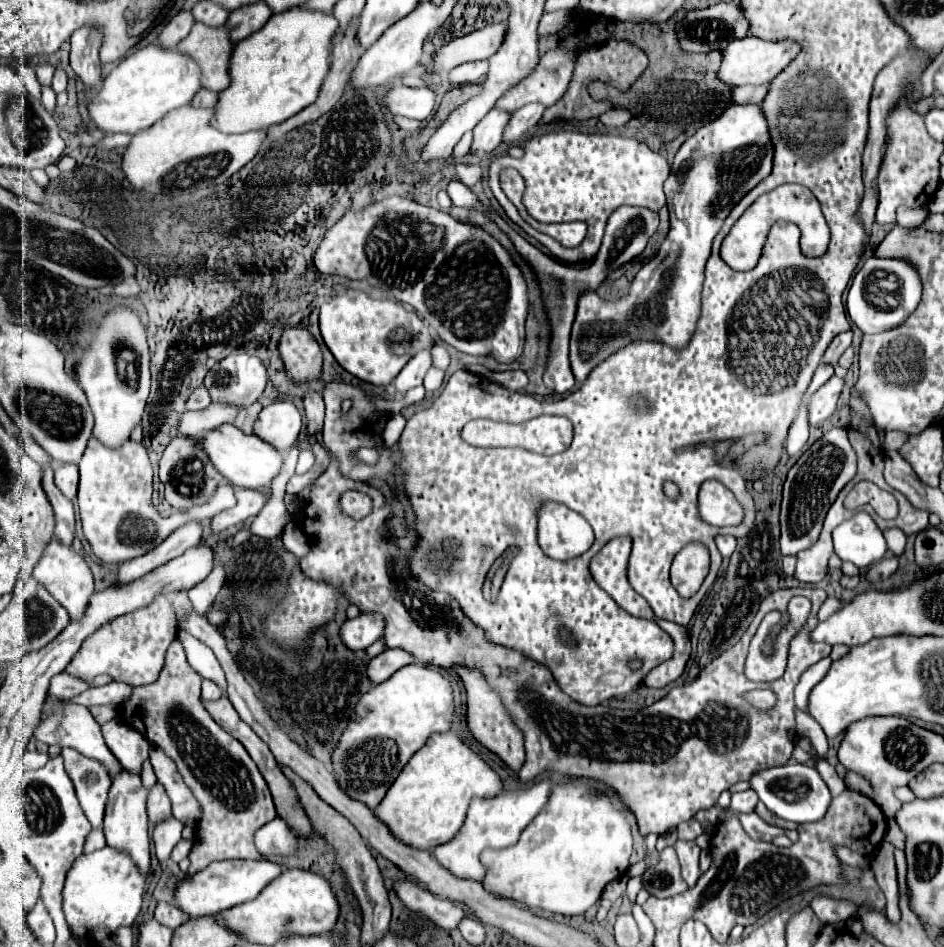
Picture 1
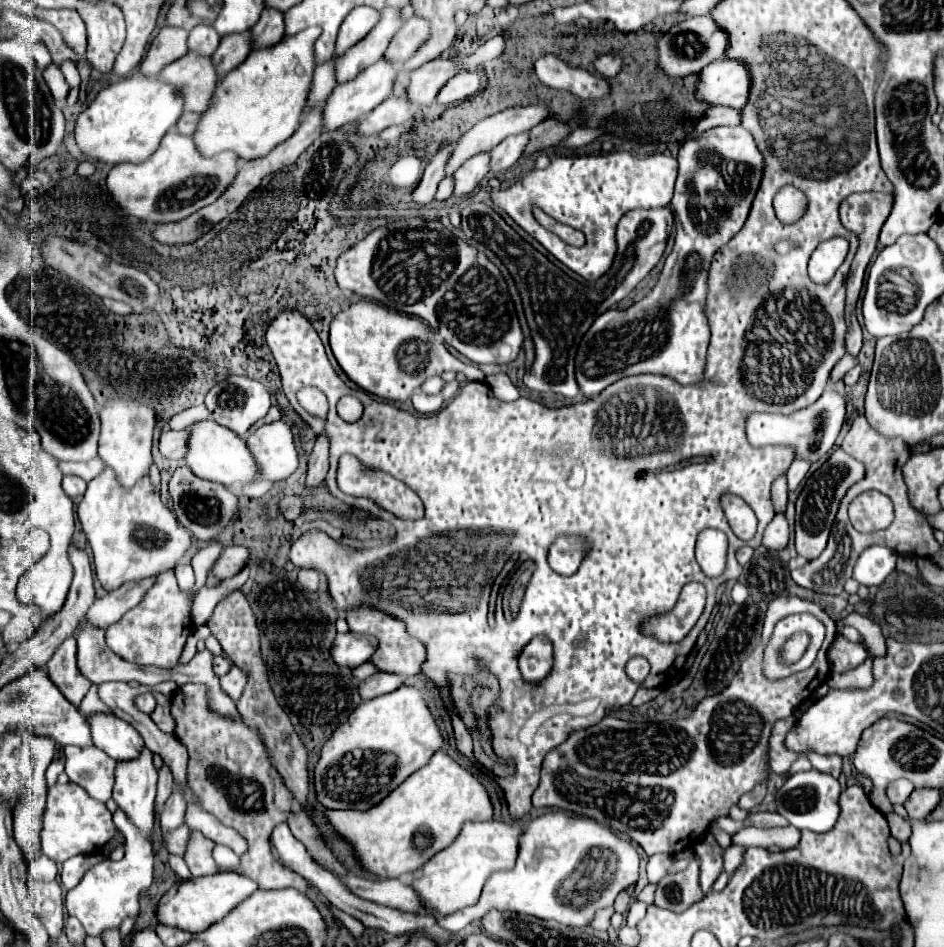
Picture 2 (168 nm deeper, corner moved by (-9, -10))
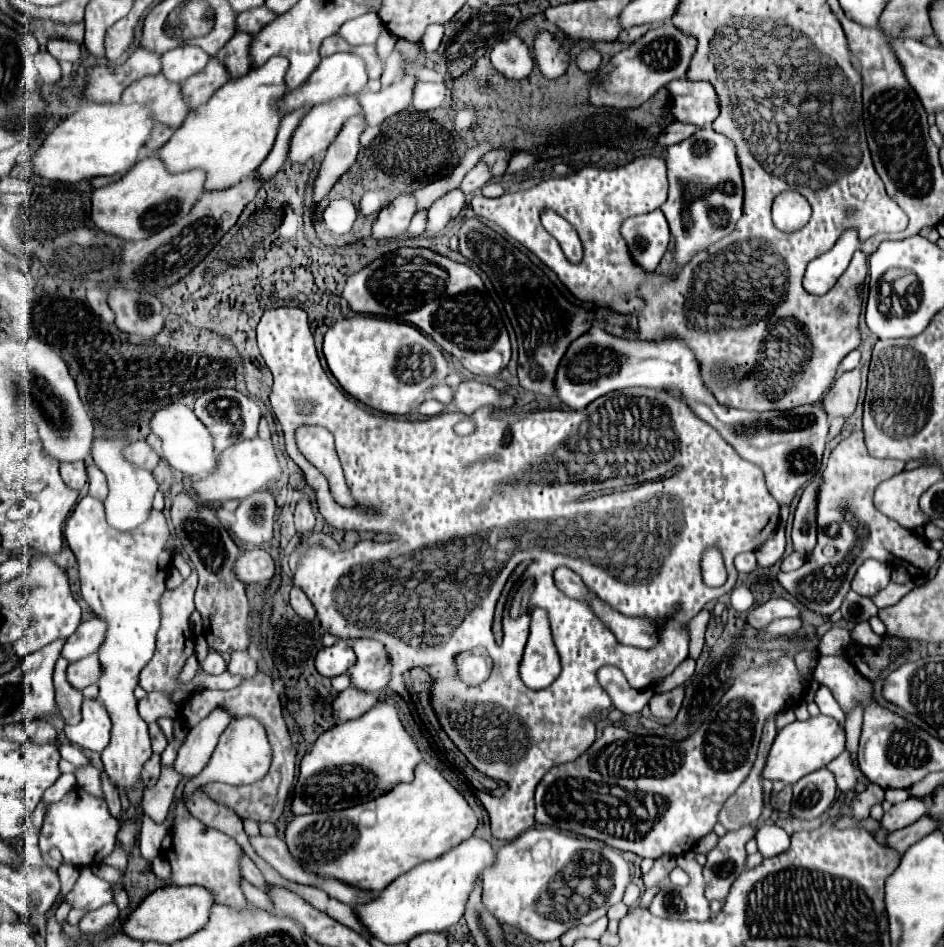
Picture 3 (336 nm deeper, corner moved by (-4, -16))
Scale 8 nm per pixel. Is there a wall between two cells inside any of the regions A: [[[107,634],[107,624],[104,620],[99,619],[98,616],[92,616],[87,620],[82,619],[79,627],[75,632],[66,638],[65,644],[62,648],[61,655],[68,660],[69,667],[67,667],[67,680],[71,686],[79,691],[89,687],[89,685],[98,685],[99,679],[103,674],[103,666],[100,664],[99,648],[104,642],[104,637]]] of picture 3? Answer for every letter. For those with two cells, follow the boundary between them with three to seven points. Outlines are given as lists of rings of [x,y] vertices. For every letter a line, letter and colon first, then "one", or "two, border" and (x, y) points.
A: two, border (97, 653), (93, 652), (70, 663)

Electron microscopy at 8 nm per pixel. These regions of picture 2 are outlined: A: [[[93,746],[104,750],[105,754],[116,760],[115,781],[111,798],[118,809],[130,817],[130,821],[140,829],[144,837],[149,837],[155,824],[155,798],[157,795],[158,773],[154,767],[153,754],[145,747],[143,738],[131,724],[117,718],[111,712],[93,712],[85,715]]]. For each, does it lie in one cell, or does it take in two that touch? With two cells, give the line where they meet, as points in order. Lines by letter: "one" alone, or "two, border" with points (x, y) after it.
A: two, border (144, 746), (135, 756), (117, 761)

